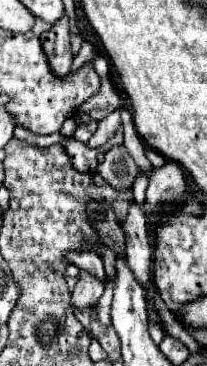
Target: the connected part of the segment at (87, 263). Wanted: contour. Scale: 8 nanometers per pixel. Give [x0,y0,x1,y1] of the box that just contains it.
[67,251,105,285]

